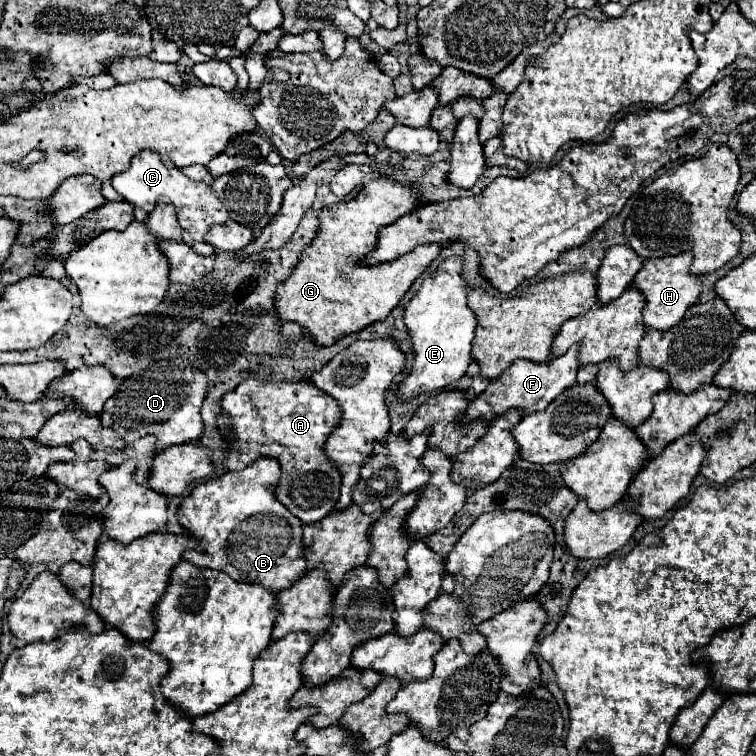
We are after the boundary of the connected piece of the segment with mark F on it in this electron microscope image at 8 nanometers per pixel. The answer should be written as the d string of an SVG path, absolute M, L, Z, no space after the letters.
M570 346L568 352L560 358L552 358L550 364L536 364L528 360L516 360L500 378L492 380L488 388L476 396L468 410L464 412L462 424L470 424L472 420L494 420L502 414L506 414L510 408L520 410L522 414L534 414L544 410L558 394L562 394L566 388L570 388L576 382L576 372L578 372L578 346Z

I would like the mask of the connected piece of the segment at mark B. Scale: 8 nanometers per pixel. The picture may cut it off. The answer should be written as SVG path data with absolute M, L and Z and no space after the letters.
M258 458L240 472L226 472L214 480L198 484L188 498L178 506L178 522L198 540L194 550L182 554L182 560L196 566L220 570L232 580L262 584L270 592L280 592L292 586L296 578L306 574L306 560L302 558L302 522L288 514L288 510L276 500L274 484L280 478L280 466L274 458Z

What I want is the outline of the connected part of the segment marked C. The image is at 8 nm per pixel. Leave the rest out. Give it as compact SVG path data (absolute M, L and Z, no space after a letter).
M144 150L138 156L134 156L130 168L112 178L112 186L118 194L126 198L126 202L144 208L146 212L150 212L156 206L158 198L168 198L176 208L180 226L196 242L204 240L208 228L212 228L214 224L224 224L228 220L228 212L224 210L220 198L216 198L216 192L212 190L210 184L190 180L178 166L172 166L172 162L166 156L160 156L150 150Z

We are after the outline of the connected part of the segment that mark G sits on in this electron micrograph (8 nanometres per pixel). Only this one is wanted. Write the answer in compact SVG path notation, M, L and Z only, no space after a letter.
M390 178L370 180L354 200L322 208L314 240L304 248L298 266L280 282L274 294L278 326L284 322L302 324L316 346L330 346L348 334L360 332L372 322L384 320L400 302L412 282L428 268L444 246L424 244L412 252L378 266L360 266L360 260L374 250L378 230L418 208L418 192Z

